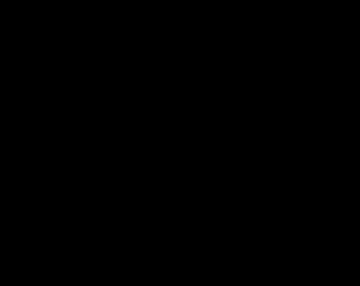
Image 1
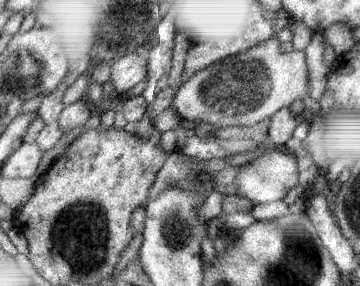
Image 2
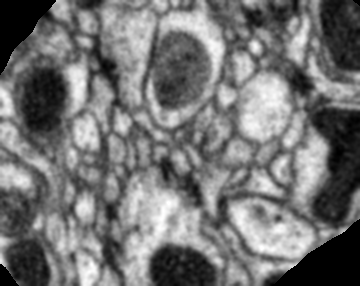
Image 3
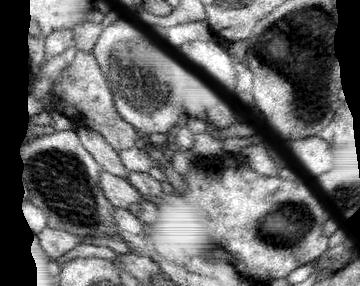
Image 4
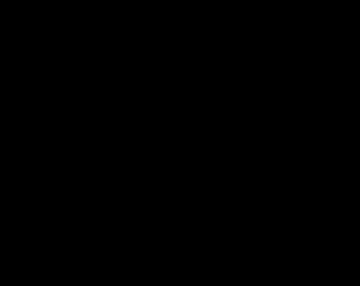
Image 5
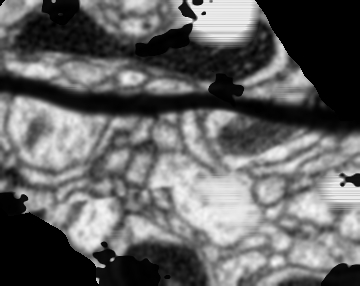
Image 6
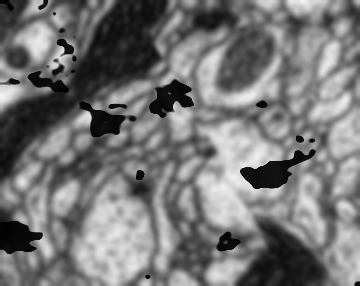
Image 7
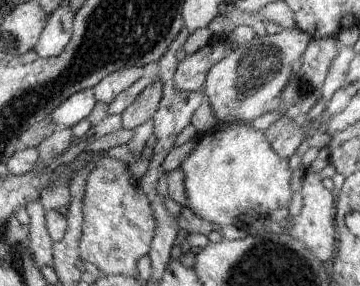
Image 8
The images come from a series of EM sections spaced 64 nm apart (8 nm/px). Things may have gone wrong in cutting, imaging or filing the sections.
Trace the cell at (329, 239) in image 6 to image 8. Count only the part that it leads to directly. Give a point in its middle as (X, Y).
(359, 147)

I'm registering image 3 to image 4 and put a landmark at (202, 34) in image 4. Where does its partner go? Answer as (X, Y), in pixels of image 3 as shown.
(289, 73)

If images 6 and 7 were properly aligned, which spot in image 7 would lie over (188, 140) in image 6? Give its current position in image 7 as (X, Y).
(205, 150)

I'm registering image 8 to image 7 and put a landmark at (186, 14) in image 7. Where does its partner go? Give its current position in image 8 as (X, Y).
(193, 28)

